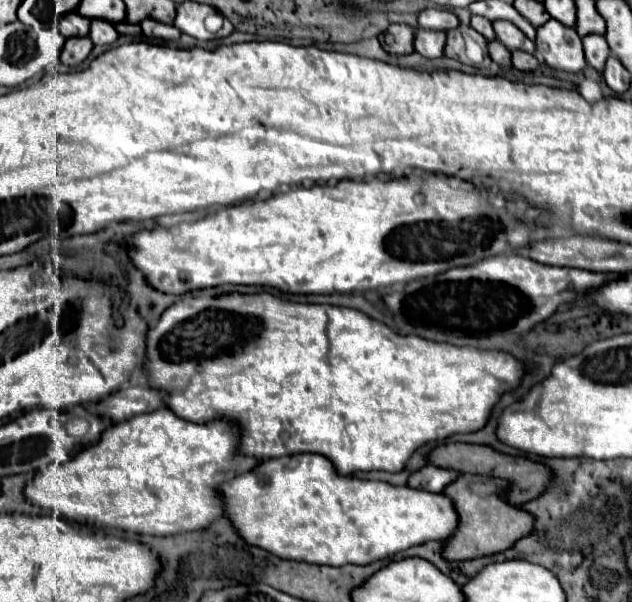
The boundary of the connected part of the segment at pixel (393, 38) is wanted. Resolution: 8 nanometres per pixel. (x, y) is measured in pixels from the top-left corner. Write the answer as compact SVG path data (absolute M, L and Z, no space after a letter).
M391 24L381 36L381 46L387 50L387 52L393 52L393 54L407 54L407 52L413 52L413 36L415 36L415 30L407 24Z

